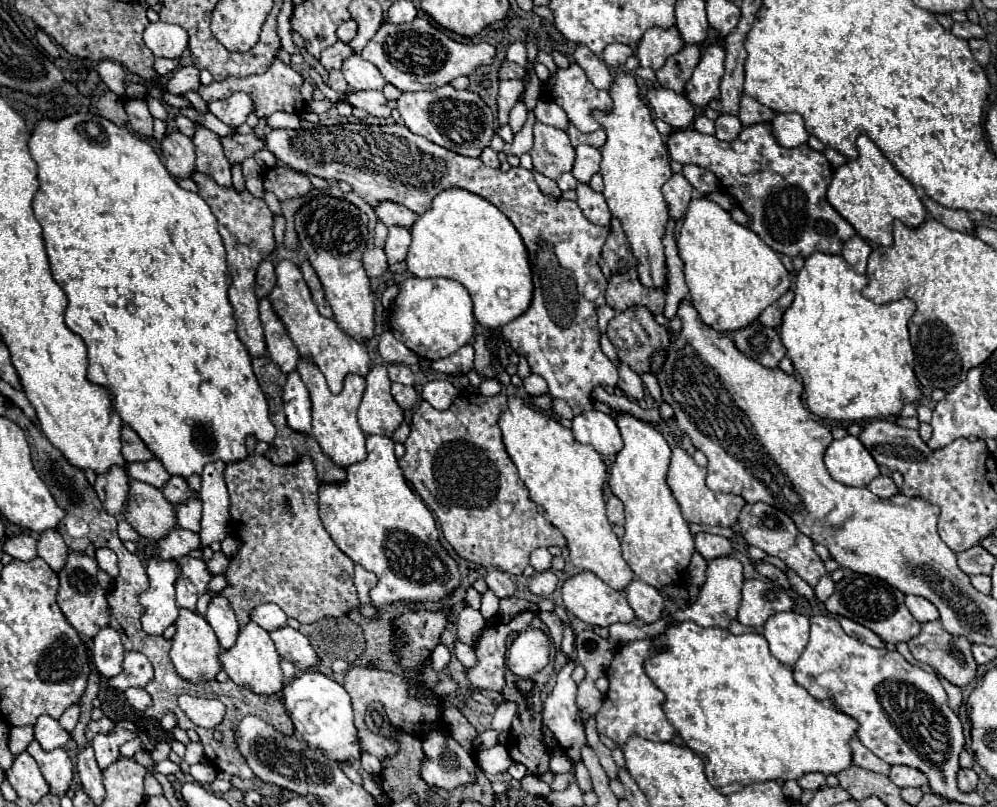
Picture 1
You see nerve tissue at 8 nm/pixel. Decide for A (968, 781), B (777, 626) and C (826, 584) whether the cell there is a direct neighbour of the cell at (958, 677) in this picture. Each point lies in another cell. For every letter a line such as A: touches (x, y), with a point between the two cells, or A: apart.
A: apart
B: apart
C: apart

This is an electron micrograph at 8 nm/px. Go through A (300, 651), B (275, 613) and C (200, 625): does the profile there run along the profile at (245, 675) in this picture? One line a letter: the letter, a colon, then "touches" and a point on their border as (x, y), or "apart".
A: touches (274, 645)
B: touches (259, 625)
C: touches (220, 660)

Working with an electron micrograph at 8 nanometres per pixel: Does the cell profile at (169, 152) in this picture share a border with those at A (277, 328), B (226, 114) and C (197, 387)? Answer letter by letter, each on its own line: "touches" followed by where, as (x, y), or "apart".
A: apart
B: apart
C: touches (167, 169)

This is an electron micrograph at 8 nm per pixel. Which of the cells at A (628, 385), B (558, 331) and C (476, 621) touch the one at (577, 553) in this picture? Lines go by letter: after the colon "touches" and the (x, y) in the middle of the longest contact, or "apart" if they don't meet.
A: apart
B: touches (542, 410)
C: apart

